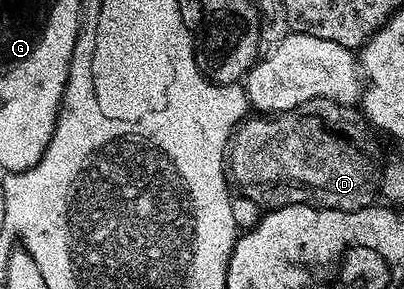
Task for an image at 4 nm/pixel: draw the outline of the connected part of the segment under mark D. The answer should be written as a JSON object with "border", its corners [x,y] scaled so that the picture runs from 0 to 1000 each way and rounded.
{"border":[[[785,336],[700,391],[629,401],[639,405],[621,401],[589,433],[564,516],[564,585],[597,678],[658,730],[715,709],[775,709],[782,723],[839,723],[869,737],[928,706],[946,637],[950,557],[936,547],[918,436],[879,367]]]}

